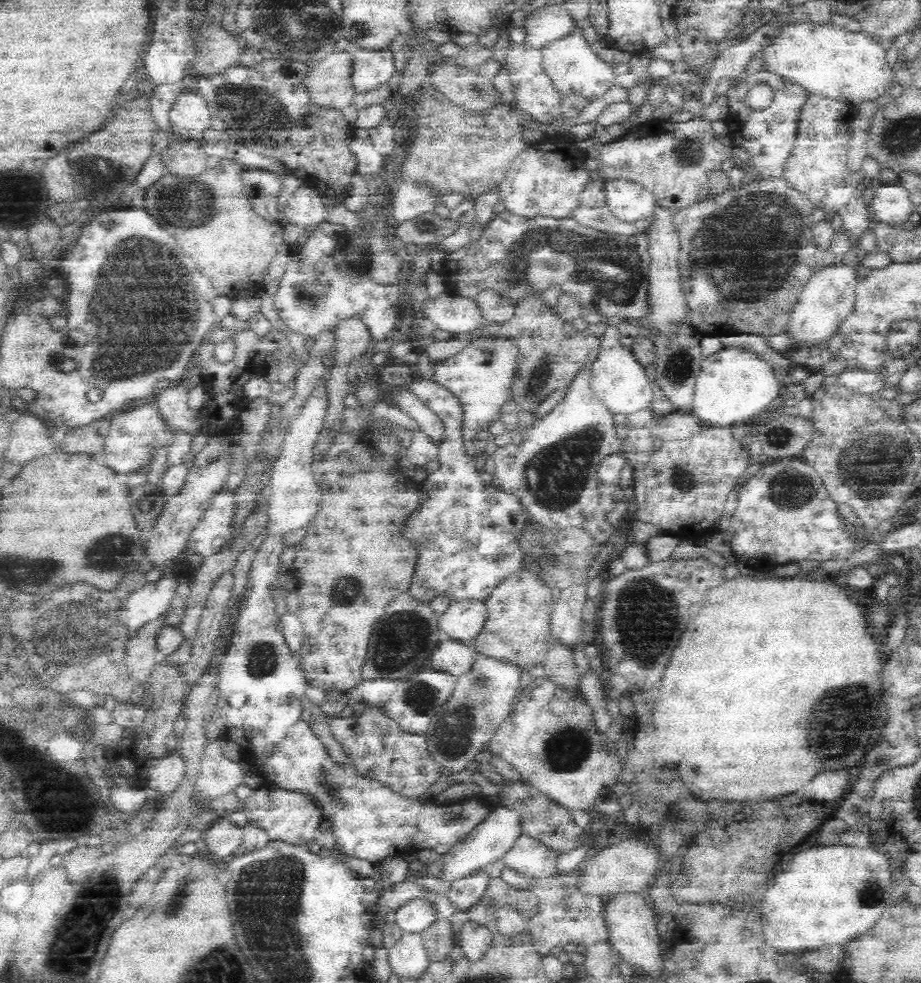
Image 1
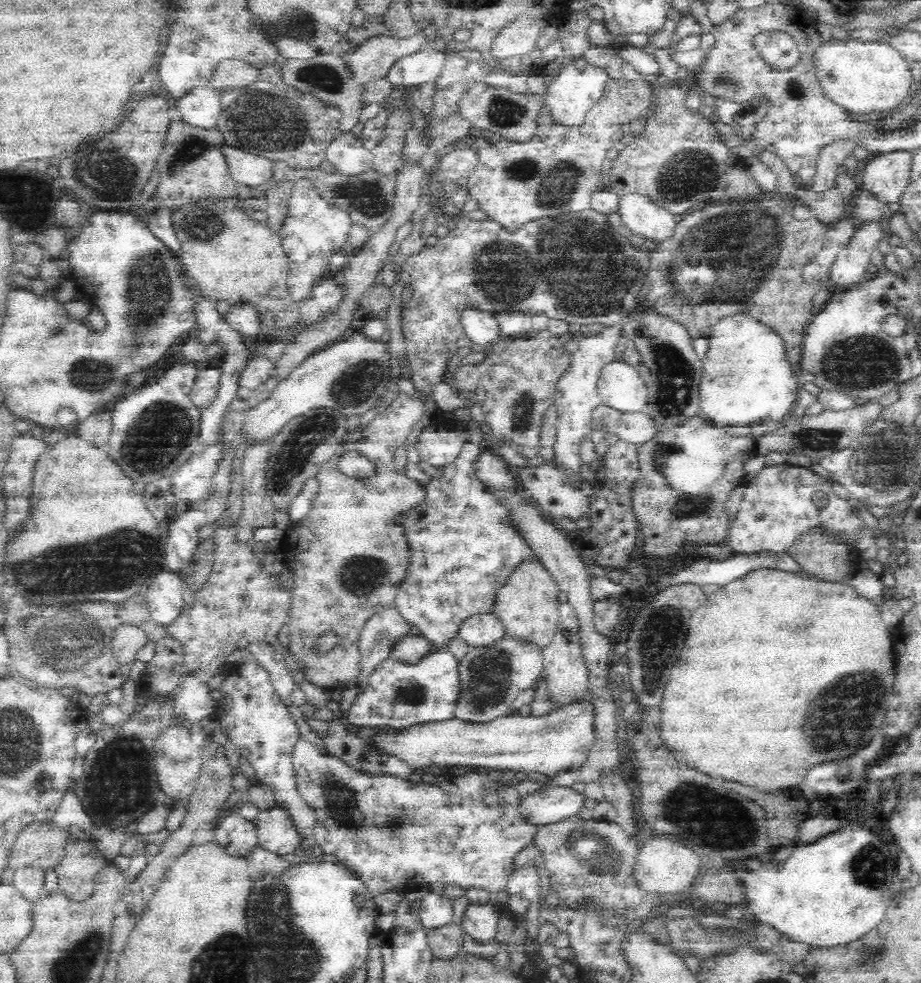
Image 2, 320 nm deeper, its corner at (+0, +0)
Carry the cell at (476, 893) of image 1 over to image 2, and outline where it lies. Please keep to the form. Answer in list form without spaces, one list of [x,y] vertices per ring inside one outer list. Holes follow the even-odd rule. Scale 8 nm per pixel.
[[[490,900],[486,904],[469,901],[461,921],[463,932],[476,942],[494,940],[500,913]]]

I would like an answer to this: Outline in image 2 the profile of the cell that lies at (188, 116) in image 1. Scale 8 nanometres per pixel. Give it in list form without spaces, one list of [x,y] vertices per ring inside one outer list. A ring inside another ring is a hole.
[[[209,84],[187,92],[175,106],[188,126],[200,129],[217,127],[221,114],[220,93]]]

